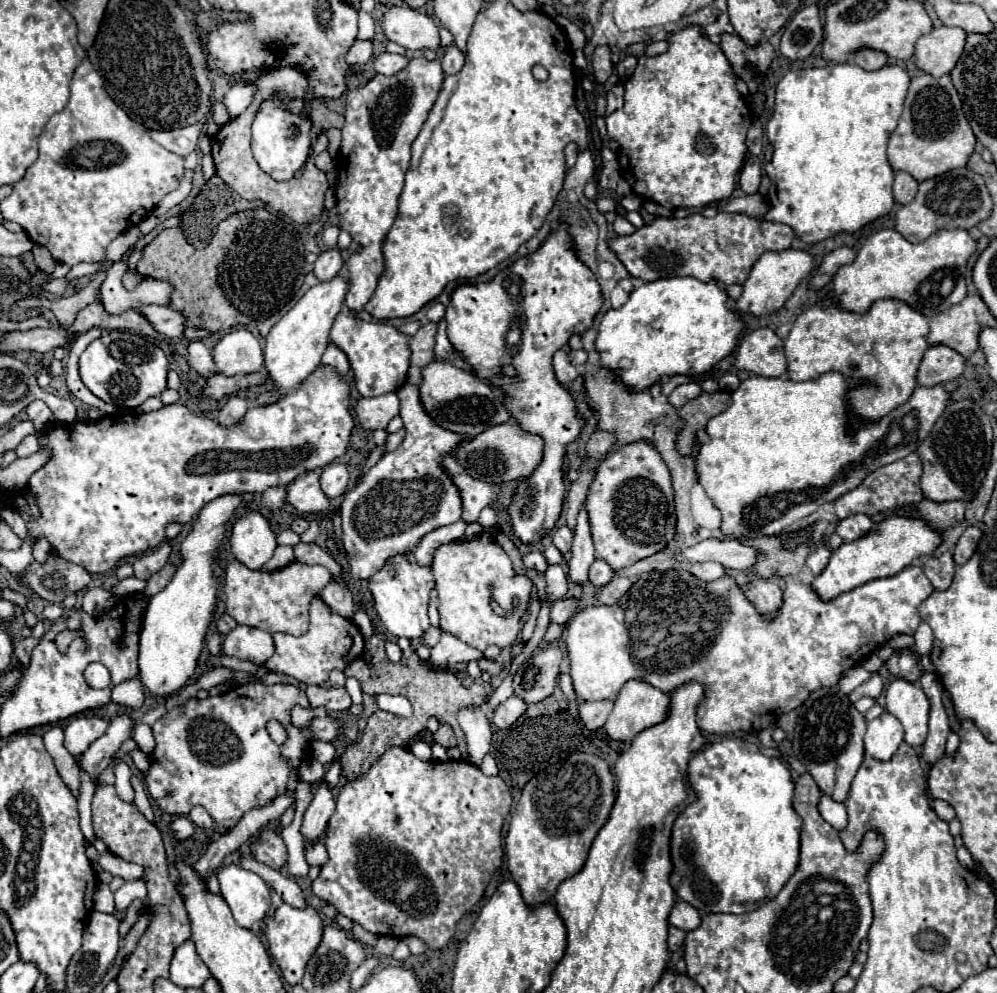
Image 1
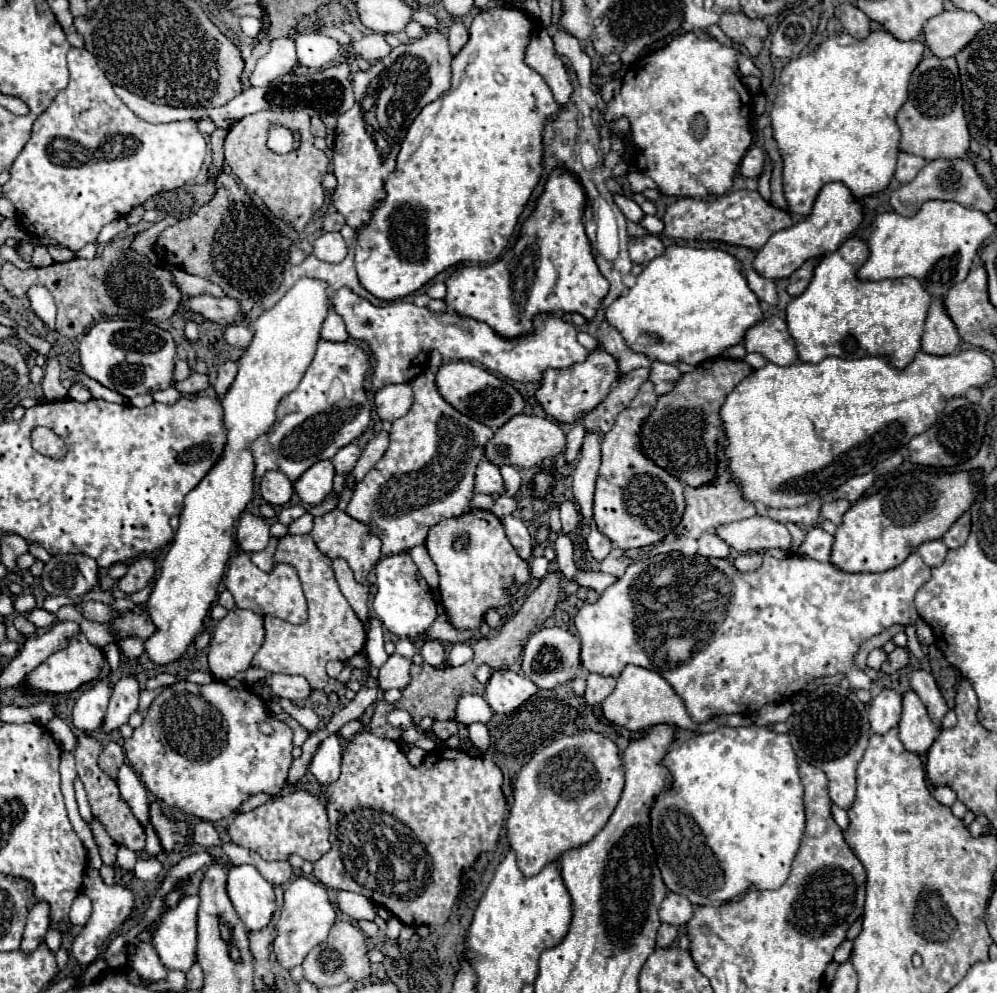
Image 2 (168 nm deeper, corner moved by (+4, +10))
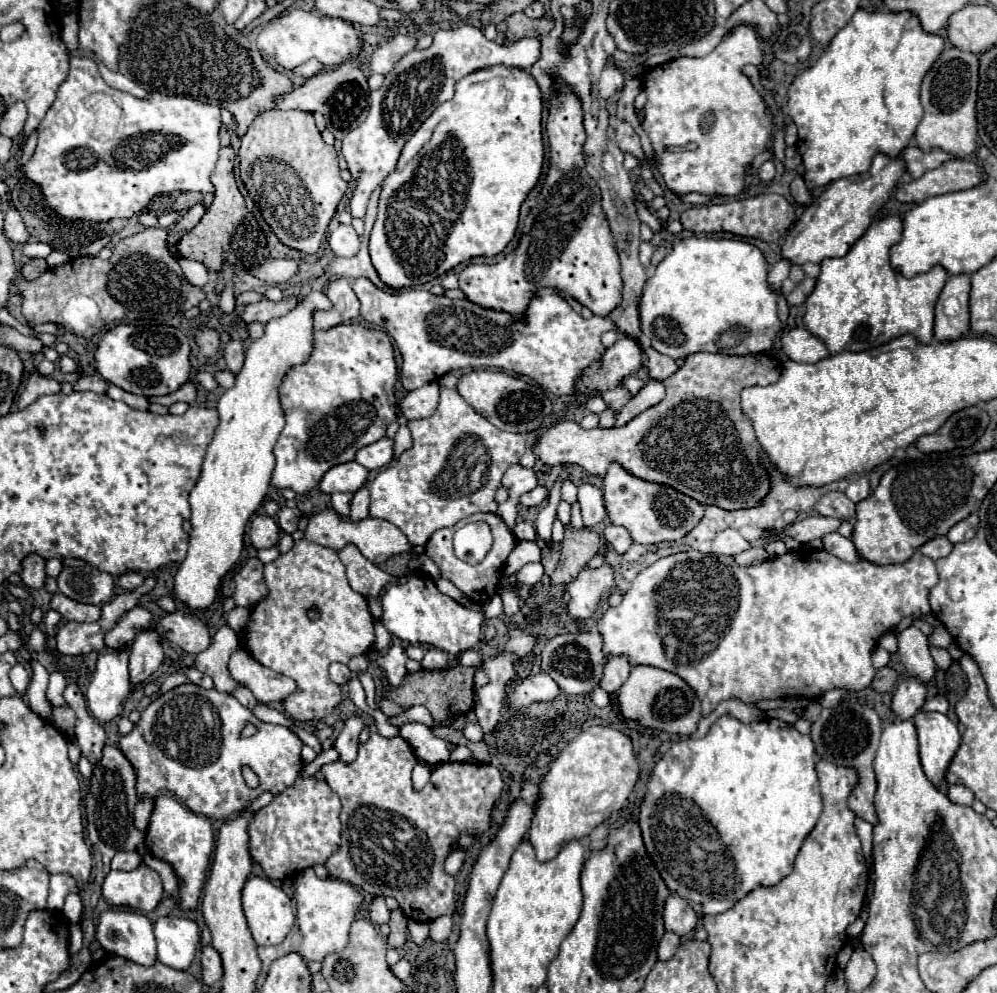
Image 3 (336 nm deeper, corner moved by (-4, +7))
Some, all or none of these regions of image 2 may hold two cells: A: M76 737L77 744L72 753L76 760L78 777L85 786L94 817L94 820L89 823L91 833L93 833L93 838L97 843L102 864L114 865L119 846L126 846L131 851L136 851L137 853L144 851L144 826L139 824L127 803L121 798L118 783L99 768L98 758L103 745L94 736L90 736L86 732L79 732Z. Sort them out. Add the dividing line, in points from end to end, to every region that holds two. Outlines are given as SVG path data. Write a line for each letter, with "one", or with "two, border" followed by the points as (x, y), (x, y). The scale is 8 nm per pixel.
A: two, border (94, 820), (97, 819), (106, 829), (108, 835), (119, 845)

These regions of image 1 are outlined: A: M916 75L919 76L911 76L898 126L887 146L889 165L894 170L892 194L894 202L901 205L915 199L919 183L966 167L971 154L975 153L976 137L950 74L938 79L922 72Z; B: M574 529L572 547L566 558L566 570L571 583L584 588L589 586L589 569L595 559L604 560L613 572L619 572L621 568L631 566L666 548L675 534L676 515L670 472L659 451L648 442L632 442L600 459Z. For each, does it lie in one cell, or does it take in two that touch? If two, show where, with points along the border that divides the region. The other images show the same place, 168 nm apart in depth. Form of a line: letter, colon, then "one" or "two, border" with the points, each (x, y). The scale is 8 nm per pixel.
A: two, border (894, 172), (898, 170), (906, 171), (918, 183)
B: two, border (584, 507), (593, 552), (596, 558)

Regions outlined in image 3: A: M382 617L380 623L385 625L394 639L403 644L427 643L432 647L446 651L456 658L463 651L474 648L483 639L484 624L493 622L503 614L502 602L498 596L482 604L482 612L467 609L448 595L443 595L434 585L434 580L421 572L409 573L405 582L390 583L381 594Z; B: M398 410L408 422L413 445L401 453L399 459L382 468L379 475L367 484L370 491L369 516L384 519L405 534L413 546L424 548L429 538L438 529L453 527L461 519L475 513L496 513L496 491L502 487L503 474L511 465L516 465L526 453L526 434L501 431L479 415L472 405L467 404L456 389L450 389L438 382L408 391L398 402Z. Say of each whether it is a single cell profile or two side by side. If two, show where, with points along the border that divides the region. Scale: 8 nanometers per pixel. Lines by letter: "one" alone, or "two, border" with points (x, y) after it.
A: one
B: two, border (439, 384), (438, 402), (434, 411), (429, 416), (408, 420)

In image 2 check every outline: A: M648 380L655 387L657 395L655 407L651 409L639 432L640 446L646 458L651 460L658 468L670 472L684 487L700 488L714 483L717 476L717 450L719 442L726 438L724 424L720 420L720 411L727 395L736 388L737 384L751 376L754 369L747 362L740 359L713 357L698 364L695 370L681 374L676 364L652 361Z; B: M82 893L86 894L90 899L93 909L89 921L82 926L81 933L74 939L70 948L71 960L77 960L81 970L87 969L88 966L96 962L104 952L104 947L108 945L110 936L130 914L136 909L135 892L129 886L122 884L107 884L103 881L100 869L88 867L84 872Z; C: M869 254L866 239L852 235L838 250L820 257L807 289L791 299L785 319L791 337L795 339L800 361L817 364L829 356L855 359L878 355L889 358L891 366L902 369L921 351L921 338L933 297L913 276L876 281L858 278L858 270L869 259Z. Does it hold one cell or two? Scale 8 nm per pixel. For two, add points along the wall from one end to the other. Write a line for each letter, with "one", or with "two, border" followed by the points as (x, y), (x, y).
A: two, border (682, 374), (672, 388), (657, 396)
B: one
C: one

